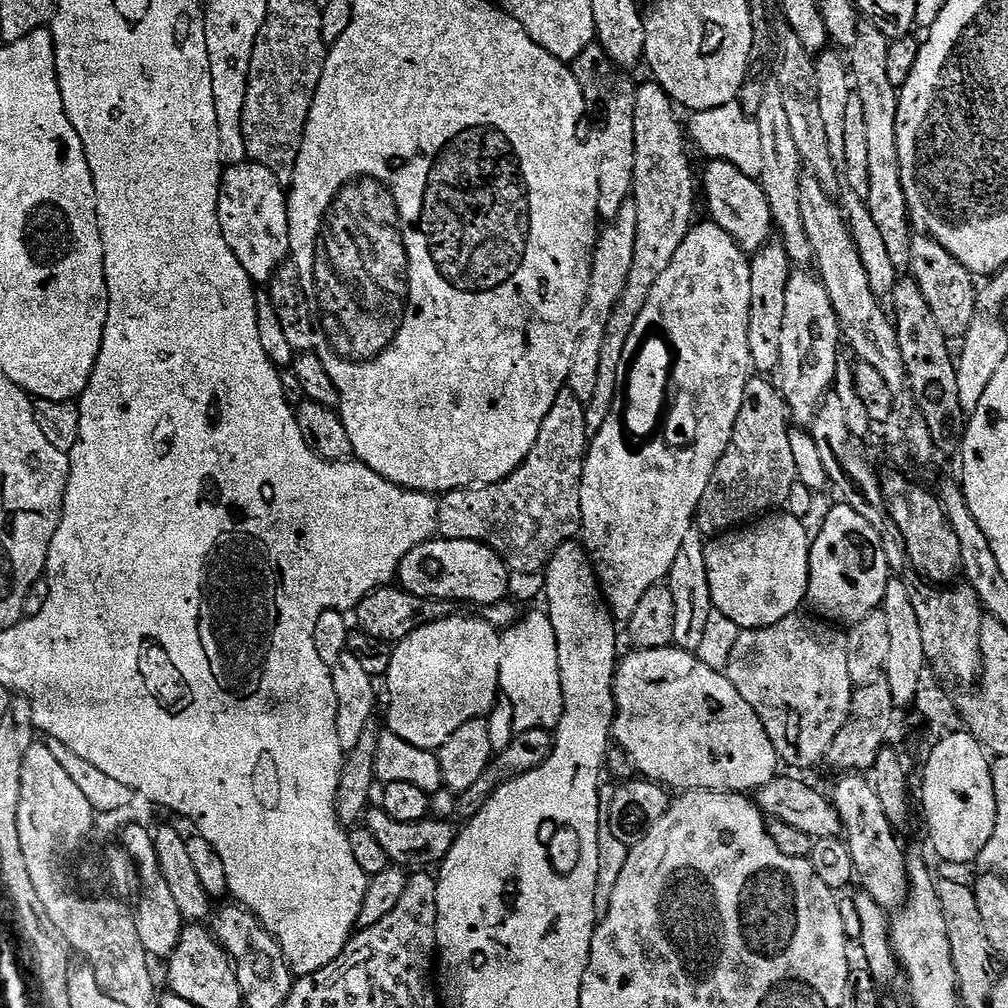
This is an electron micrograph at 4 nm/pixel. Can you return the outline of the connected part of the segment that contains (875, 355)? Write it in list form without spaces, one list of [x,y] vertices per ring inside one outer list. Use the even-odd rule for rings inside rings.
[[[804,174],[800,177],[800,205],[802,206],[802,224],[806,226],[806,238],[810,238],[810,246],[814,257],[814,268],[820,280],[826,286],[826,294],[830,294],[830,306],[834,306],[834,314],[840,323],[840,335],[850,347],[856,351],[859,363],[874,366],[878,374],[886,381],[886,386],[897,394],[905,391],[908,375],[906,366],[902,362],[902,350],[898,346],[896,337],[896,326],[893,317],[882,305],[881,297],[878,297],[870,290],[870,280],[866,278],[866,268],[862,266],[862,258],[856,249],[856,243],[852,238],[851,229],[843,214],[841,205],[833,197],[828,196],[822,188],[822,183],[811,174]]]

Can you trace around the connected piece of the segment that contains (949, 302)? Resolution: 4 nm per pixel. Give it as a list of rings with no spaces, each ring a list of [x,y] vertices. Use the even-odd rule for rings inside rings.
[[[916,234],[912,238],[910,276],[918,282],[938,326],[942,326],[944,335],[949,338],[964,337],[976,317],[978,299],[977,281],[972,273],[966,270],[966,266],[962,266],[962,262],[958,262],[958,258],[951,256],[933,236]]]

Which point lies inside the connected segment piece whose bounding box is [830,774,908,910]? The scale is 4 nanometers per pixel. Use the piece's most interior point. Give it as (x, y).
(881, 867)

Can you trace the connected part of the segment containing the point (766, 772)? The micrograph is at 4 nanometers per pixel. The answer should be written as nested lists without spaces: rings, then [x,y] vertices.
[[[669,646],[667,648],[642,648],[632,650],[628,657],[621,659],[616,666],[616,678],[612,681],[612,699],[614,701],[614,719],[612,722],[612,734],[615,743],[624,753],[627,763],[637,768],[639,775],[643,779],[651,780],[654,784],[659,784],[665,789],[673,790],[695,790],[705,788],[711,792],[738,792],[741,794],[752,794],[778,776],[776,764],[778,765],[778,757],[774,750],[774,742],[770,742],[770,734],[766,734],[766,726],[762,726],[762,722],[758,718],[758,714],[754,714],[754,710],[744,698],[742,694],[738,694],[738,690],[734,690],[734,686],[729,682],[727,675],[723,671],[706,666],[706,662],[702,662],[699,656],[684,652],[681,648]]]

